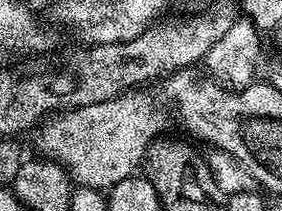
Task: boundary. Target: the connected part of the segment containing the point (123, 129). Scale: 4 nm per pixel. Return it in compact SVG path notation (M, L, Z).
M138 87L126 89L117 97L111 97L101 103L80 105L78 109L66 109L50 116L36 130L37 145L41 148L40 156L52 159L64 167L70 181L78 186L98 191L108 191L121 181L128 181L134 176L137 164L144 162L147 157L147 146L153 133L153 97L149 89Z

